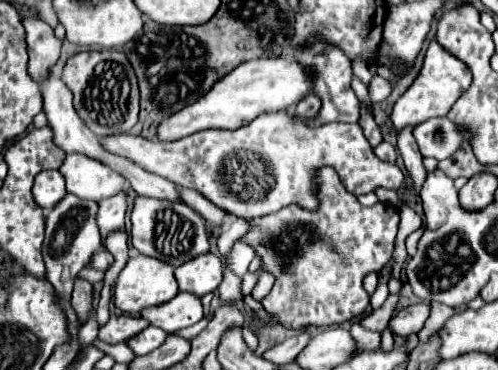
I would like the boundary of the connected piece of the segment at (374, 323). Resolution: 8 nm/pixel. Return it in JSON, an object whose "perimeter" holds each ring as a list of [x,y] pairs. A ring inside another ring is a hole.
{"perimeter":[[[397,293],[397,295],[389,295],[387,301],[383,303],[383,307],[375,309],[369,317],[365,317],[365,319],[361,321],[363,327],[367,327],[367,329],[371,329],[371,331],[383,331],[383,329],[389,325],[389,319],[391,319],[391,315],[393,315],[397,303],[399,303],[399,293]]]}

